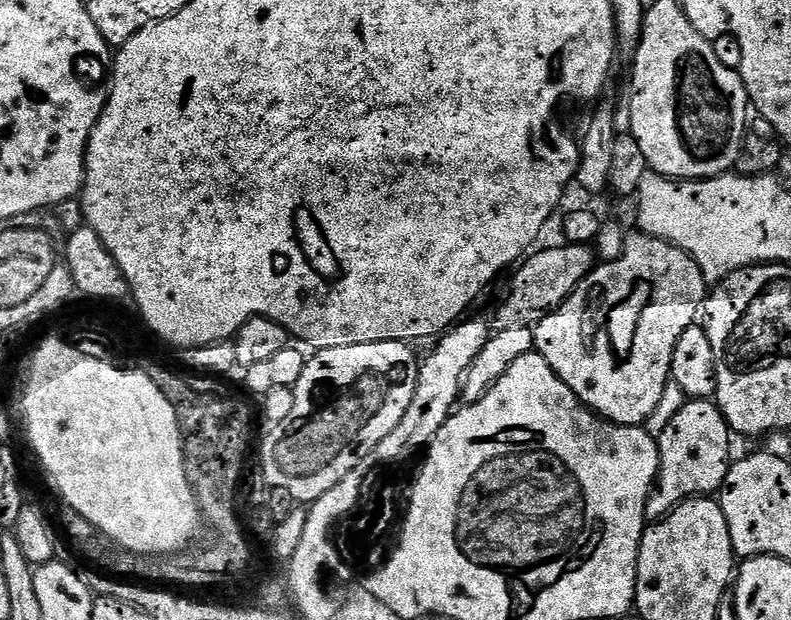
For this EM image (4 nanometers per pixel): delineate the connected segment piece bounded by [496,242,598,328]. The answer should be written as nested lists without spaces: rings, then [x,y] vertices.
[[[560,242],[557,248],[544,248],[541,252],[535,252],[519,265],[521,268],[513,274],[508,284],[508,293],[496,312],[500,328],[539,324],[542,318],[563,306],[564,299],[590,275],[598,260],[597,253],[586,244]]]

